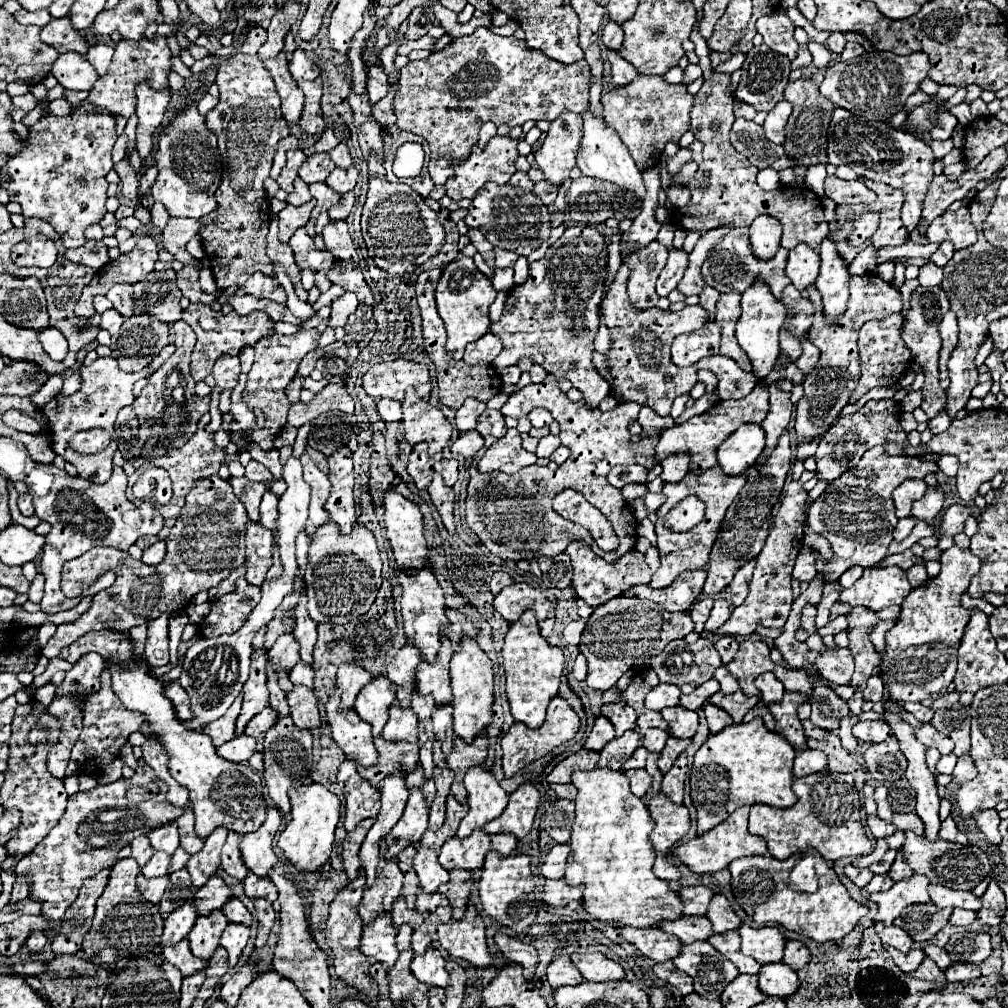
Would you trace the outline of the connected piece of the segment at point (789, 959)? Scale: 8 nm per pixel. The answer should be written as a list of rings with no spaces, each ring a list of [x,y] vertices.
[[[786,941],[786,949],[784,949],[784,959],[782,961],[786,965],[790,965],[794,971],[798,971],[810,961],[810,953],[800,941]]]

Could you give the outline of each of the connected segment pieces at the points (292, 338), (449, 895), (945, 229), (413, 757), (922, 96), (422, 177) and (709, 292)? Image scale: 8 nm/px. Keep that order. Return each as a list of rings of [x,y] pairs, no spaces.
[[[300,329],[298,333],[294,335],[280,335],[280,333],[274,333],[270,337],[262,337],[256,345],[254,345],[254,351],[256,351],[256,357],[254,357],[254,365],[248,373],[248,383],[246,383],[246,389],[244,389],[244,403],[250,407],[250,409],[262,409],[264,413],[264,419],[270,427],[256,427],[248,433],[248,439],[258,443],[264,451],[270,451],[274,447],[274,439],[280,435],[282,427],[286,425],[286,415],[288,415],[288,409],[290,409],[290,401],[286,399],[286,385],[292,381],[292,377],[296,375],[296,369],[298,369],[298,363],[302,361],[302,357],[316,349],[318,347],[318,339],[320,339],[320,331],[318,329]]]
[[[452,869],[450,881],[440,887],[440,893],[450,901],[450,907],[454,911],[452,913],[454,921],[460,921],[464,911],[466,911],[470,887],[472,887],[472,875],[468,871],[462,871],[462,869]]]
[[[960,207],[958,211],[942,213],[936,217],[928,231],[926,237],[930,243],[940,243],[944,239],[950,239],[954,243],[954,249],[964,249],[976,243],[976,229],[970,221],[970,211],[968,207]]]
[[[382,737],[374,739],[374,745],[378,749],[378,763],[372,767],[358,767],[360,777],[366,781],[372,781],[376,789],[380,789],[380,781],[388,775],[408,775],[416,769],[418,763],[418,745],[404,745],[404,743],[390,743]]]
[[[919,89],[918,91],[910,95],[910,97],[908,97],[903,109],[906,111],[911,111],[915,107],[921,105],[922,103],[925,103],[926,101],[930,101],[930,97]]]
[[[425,152],[425,165],[424,169],[422,169],[422,173],[418,175],[418,177],[414,177],[414,179],[399,179],[395,175],[390,177],[390,182],[402,182],[406,183],[406,185],[410,185],[414,191],[417,191],[423,198],[427,198],[434,189],[434,183],[432,183],[432,179],[430,179],[430,175],[428,173],[428,162],[430,160],[430,155],[426,155]]]
[[[704,287],[702,289],[702,293],[700,293],[700,305],[710,313],[710,315],[714,315],[714,309],[716,309],[716,301],[720,299],[720,293],[716,291],[716,289],[712,289],[712,287]]]

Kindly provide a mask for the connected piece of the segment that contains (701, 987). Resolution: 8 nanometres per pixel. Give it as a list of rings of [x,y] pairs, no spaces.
[[[708,941],[682,943],[680,955],[674,957],[672,961],[680,971],[686,971],[694,979],[694,991],[700,993],[702,997],[708,997],[708,999],[720,999],[720,993],[724,991],[724,985],[728,985],[728,981],[736,979],[736,975],[738,975],[736,965],[732,965],[732,961],[724,959],[722,953],[718,953],[712,945],[708,945]]]

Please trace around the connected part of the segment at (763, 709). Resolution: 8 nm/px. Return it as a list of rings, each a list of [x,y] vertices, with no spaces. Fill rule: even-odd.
[[[758,701],[758,705],[756,705],[752,711],[748,711],[748,713],[746,713],[744,721],[752,721],[754,717],[762,717],[762,719],[764,719],[764,723],[766,723],[766,727],[768,727],[770,731],[774,729],[774,717],[772,717],[772,713],[770,713],[768,705],[764,705],[764,701]]]

